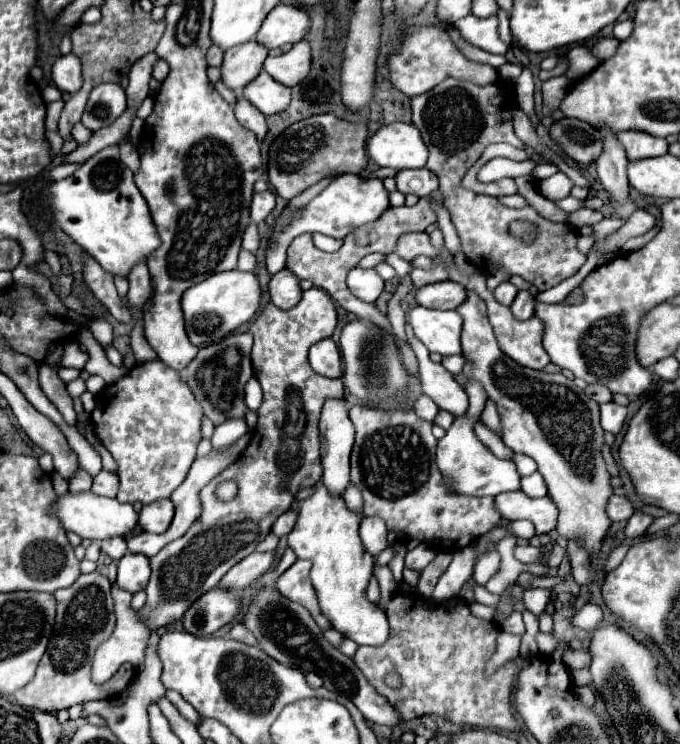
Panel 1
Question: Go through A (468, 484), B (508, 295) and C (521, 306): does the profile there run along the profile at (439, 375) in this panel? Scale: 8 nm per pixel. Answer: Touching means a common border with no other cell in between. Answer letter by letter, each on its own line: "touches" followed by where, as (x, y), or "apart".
A: touches (468, 403)
B: apart
C: apart

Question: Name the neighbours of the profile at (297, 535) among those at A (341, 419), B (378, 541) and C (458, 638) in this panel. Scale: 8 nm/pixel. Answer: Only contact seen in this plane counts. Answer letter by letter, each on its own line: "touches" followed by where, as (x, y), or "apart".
A: touches (329, 491)
B: touches (362, 542)
C: touches (387, 637)

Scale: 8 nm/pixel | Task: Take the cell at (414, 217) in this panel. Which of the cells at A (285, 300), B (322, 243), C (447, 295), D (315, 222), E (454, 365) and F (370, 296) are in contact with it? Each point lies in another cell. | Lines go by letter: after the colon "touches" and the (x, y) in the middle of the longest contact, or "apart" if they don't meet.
A: touches (293, 273)
B: touches (324, 250)
C: apart
D: touches (365, 223)
E: apart
F: touches (351, 291)

